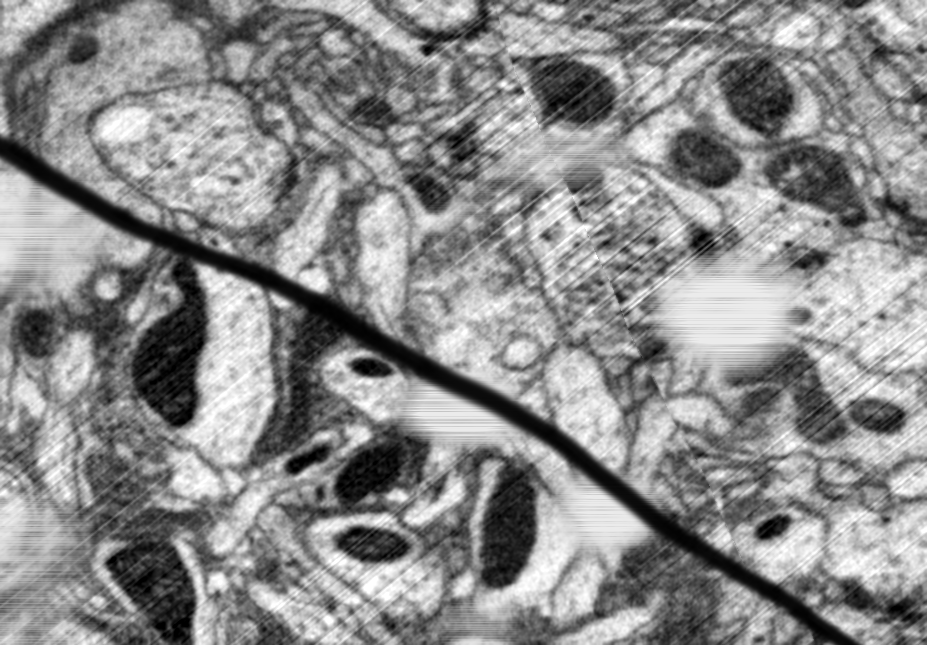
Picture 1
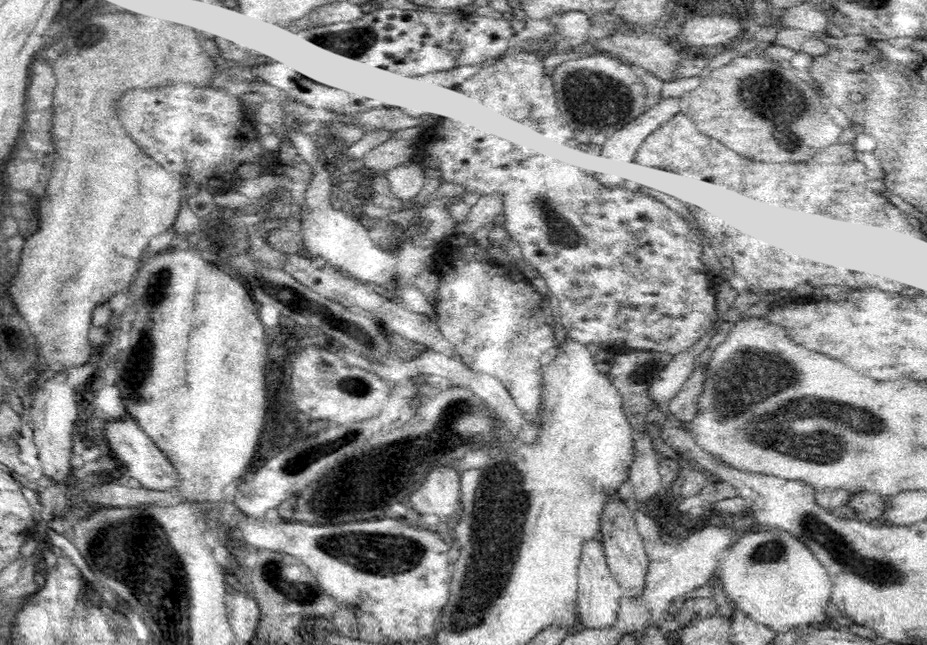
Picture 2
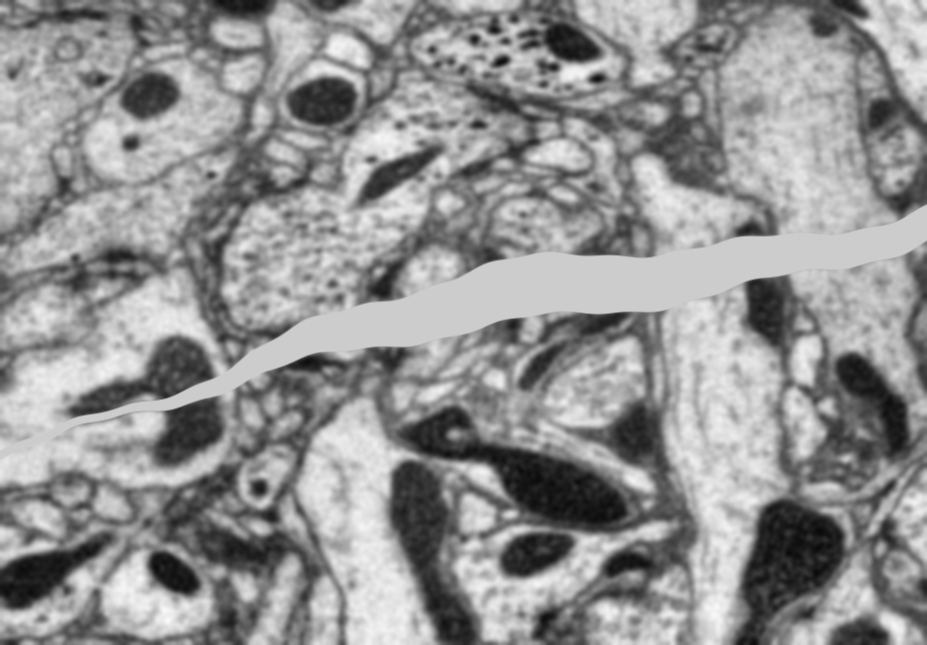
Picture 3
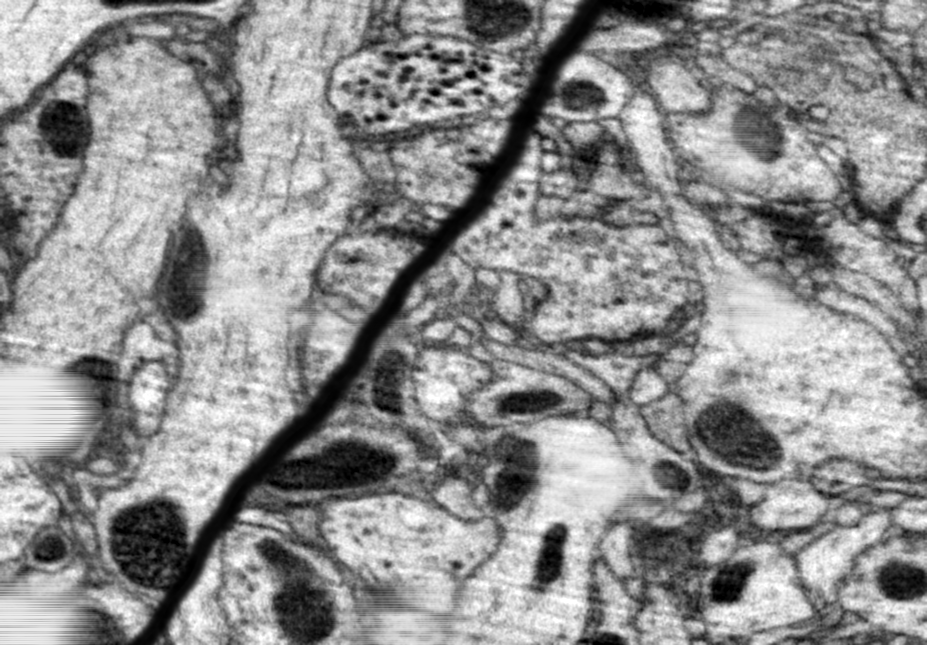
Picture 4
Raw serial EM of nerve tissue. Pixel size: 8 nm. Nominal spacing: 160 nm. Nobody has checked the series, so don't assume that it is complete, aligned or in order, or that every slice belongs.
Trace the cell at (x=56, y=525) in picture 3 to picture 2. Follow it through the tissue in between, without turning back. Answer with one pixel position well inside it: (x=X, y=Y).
(x=908, y=508)

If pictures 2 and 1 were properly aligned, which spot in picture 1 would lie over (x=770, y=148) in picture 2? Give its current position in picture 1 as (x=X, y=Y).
(x=756, y=152)

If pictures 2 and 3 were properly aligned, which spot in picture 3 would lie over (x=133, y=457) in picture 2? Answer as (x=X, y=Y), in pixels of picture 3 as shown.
(x=792, y=460)

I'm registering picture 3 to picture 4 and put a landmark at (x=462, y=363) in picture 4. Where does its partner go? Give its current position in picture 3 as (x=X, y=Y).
(x=451, y=393)

